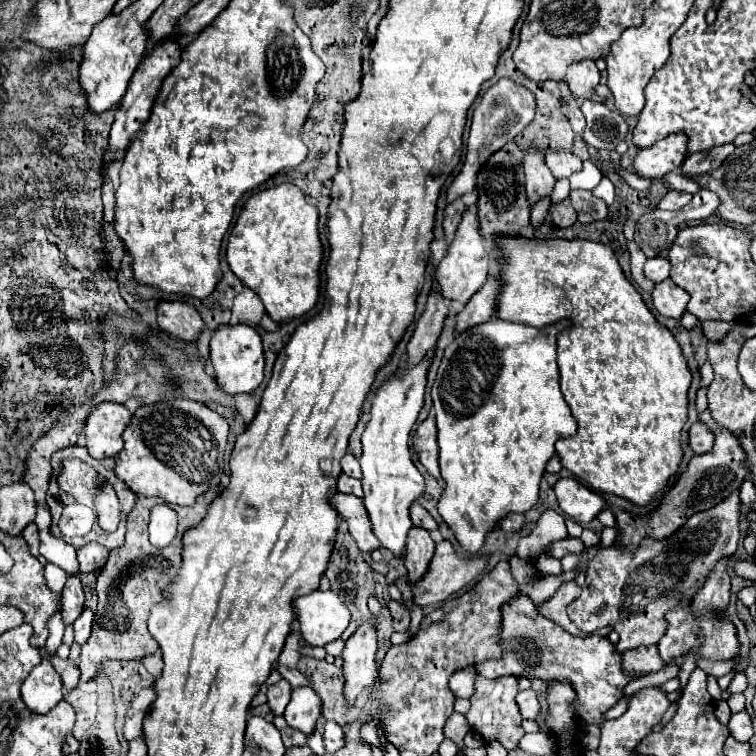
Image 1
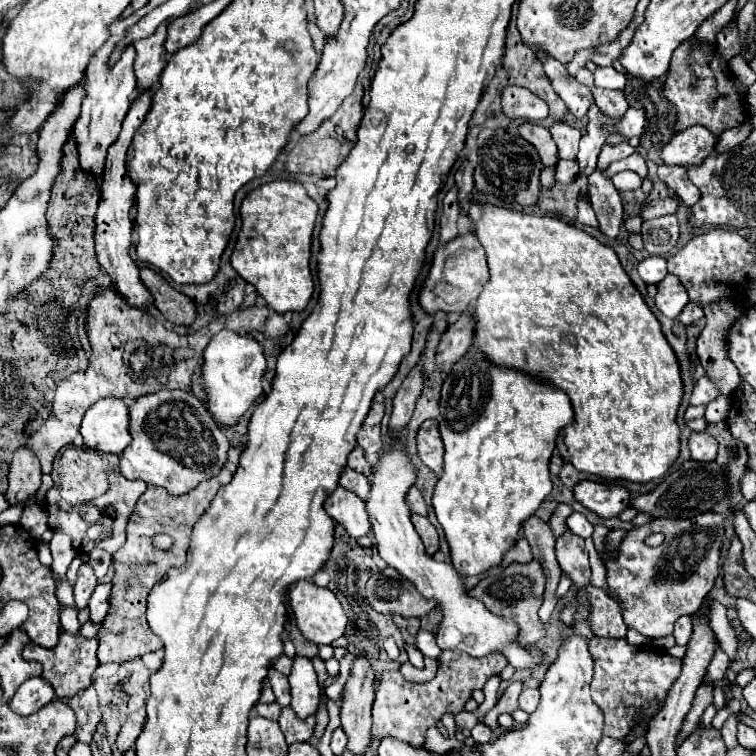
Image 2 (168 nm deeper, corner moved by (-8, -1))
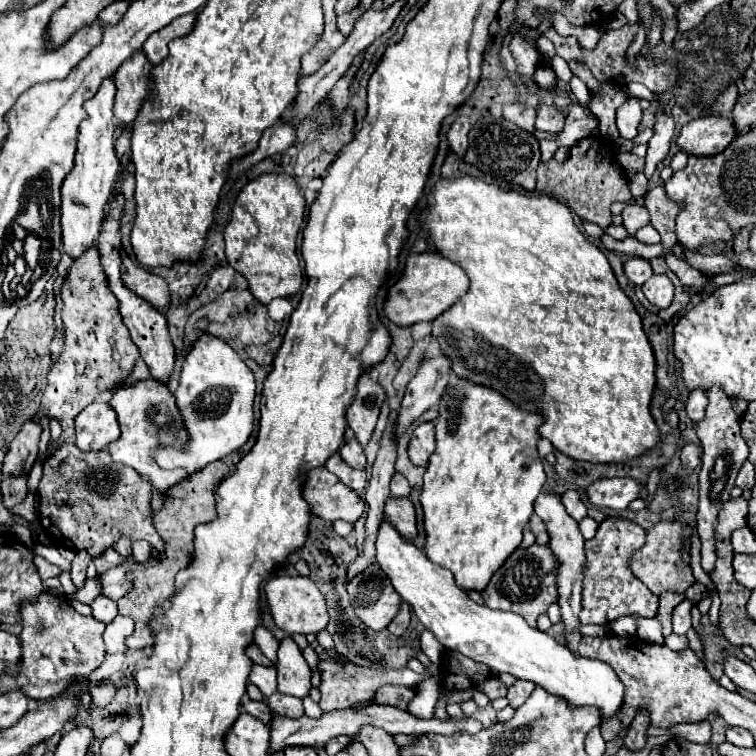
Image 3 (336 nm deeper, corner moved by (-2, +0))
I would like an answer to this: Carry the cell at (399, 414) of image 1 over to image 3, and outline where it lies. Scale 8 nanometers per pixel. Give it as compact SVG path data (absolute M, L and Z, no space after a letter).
M387 521L379 527L377 563L389 577L395 591L409 603L419 621L435 633L443 647L459 651L465 657L487 665L495 673L511 673L517 679L531 681L547 693L565 699L569 707L593 705L599 709L603 721L619 713L625 687L609 663L573 655L565 643L557 641L549 633L529 627L517 613L477 605L455 585L449 569L431 563L421 549L405 541Z

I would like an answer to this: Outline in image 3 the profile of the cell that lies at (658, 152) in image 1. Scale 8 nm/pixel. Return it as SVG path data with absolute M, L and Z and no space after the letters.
M705 115L683 125L677 145L689 155L715 155L727 149L737 135L739 131L731 119Z

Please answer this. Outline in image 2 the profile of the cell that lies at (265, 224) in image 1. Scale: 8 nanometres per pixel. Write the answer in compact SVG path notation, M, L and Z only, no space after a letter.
M279 180L249 192L241 204L241 232L231 254L231 266L253 284L277 314L301 312L309 304L315 284L309 268L311 236L317 220L317 204L299 182Z

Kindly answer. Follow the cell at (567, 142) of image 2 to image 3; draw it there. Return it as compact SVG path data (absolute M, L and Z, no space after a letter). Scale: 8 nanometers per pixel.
M539 105L537 107L537 119L535 119L535 127L539 131L551 131L551 133L561 133L563 131L563 123L565 123L565 113L559 111L557 107L547 107L547 105Z

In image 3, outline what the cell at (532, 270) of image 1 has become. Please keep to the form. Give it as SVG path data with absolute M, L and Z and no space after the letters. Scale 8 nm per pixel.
M471 175L455 177L451 181L439 179L433 191L433 199L433 205L427 205L421 211L419 225L425 231L427 241L435 247L435 251L455 261L469 275L467 293L459 301L455 301L453 307L449 307L445 313L431 321L431 335L439 341L441 353L451 361L451 371L455 371L455 375L461 379L501 393L519 409L537 411L539 415L543 415L545 419L539 425L539 435L549 439L555 449L559 449L571 459L589 463L623 463L651 449L659 441L657 425L649 413L651 395L655 387L655 357L651 343L643 333L641 317L637 315L631 299L619 289L619 283L611 271L607 257L577 229L569 207L545 193L523 195L519 191L505 191L493 183L485 183L483 179Z

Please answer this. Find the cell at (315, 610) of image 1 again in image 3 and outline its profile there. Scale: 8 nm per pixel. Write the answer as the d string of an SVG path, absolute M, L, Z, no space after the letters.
M277 575L265 583L265 597L267 597L269 611L271 611L275 625L279 629L287 631L289 635L293 635L293 633L303 633L303 635L313 633L315 635L327 627L329 615L327 615L325 597L321 595L317 585L309 577Z

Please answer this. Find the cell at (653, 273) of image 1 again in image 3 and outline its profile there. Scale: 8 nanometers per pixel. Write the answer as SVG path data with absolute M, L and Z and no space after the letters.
M633 257L633 259L627 259L623 263L623 271L625 271L625 277L635 283L635 285L643 285L643 281L647 281L651 275L653 275L653 269L649 265L649 261L645 259L639 259L639 257Z

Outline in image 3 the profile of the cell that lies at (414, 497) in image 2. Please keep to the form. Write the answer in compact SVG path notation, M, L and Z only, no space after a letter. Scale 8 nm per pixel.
M395 473L391 481L391 497L409 497L409 493L411 493L411 487L407 479L401 473Z

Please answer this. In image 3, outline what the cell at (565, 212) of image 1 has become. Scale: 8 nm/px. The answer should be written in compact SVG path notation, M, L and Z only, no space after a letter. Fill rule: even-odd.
M587 137L579 139L565 161L541 161L537 169L537 189L539 191L555 191L561 201L565 201L577 215L591 217L593 223L607 229L611 223L609 207L615 201L631 201L633 195L629 191L629 181L623 177L623 169L617 161L615 145L603 137ZM591 175L591 181L585 177Z

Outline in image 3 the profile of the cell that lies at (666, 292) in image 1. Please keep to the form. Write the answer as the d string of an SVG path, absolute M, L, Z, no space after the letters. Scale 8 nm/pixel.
M653 275L653 277L649 277L641 285L641 291L659 309L669 307L671 301L673 301L673 283L669 281L667 275Z

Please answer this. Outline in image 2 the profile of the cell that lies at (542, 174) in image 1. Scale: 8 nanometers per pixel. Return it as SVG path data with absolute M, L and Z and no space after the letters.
M525 122L519 128L519 134L537 148L543 168L555 168L557 166L557 162L559 162L557 146L555 146L555 142L553 142L547 128L543 128L539 124L533 124L533 122Z

